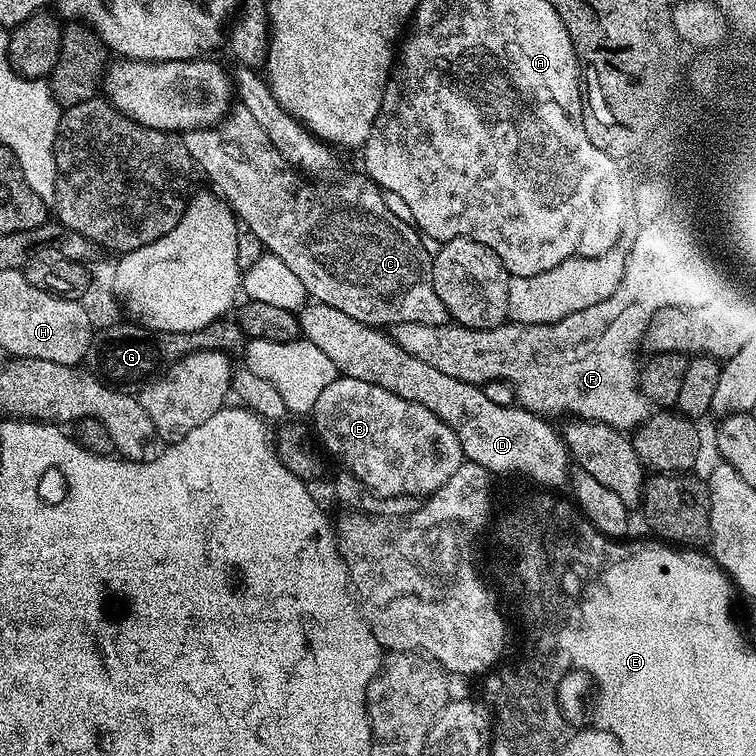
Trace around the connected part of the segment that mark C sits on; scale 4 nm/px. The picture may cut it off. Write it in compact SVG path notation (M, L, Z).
M241 106L233 107L218 124L208 128L196 128L192 132L183 133L182 139L186 150L190 150L190 158L198 165L199 171L200 168L204 171L205 178L213 184L211 187L219 193L224 203L231 208L232 213L236 215L237 221L243 227L245 224L268 247L265 249L271 255L282 258L282 262L286 266L290 266L291 272L298 277L298 282L302 282L305 293L315 303L334 306L334 310L342 310L342 314L350 314L350 318L358 318L358 322L373 326L391 326L402 322L422 322L426 326L438 326L439 324L449 323L450 317L446 306L442 302L442 298L438 298L438 294L434 290L432 260L430 259L430 252L424 249L425 241L422 239L421 233L409 221L394 218L394 214L390 214L390 206L386 206L384 201L384 192L373 180L368 179L367 175L364 175L360 180L348 180L348 184L341 185L341 189L331 191L330 194L319 195L306 182L304 184L296 184L297 169L292 167L286 158L275 149L275 146L271 144L270 138L267 137L266 130L254 120L253 115L248 110Z

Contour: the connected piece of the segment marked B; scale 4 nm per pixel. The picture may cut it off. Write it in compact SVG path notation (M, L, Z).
M339 375L314 402L310 420L325 450L337 456L344 463L343 467L376 495L427 498L450 482L450 478L454 478L454 470L458 470L458 466L465 461L464 451L454 430L450 430L450 426L446 426L438 414L430 414L426 406L418 406L418 402L406 402L406 398L398 398L398 394L390 394L390 390L374 386L374 382L362 382L358 378Z

